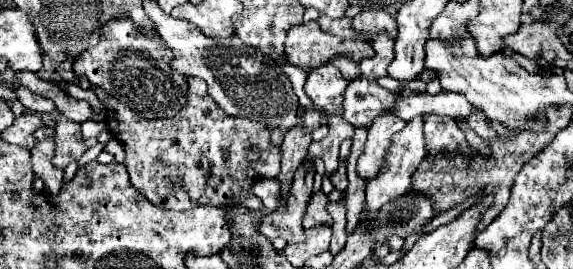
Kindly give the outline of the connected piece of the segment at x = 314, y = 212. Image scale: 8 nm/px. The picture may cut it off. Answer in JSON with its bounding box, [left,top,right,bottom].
[304,191,332,227]

